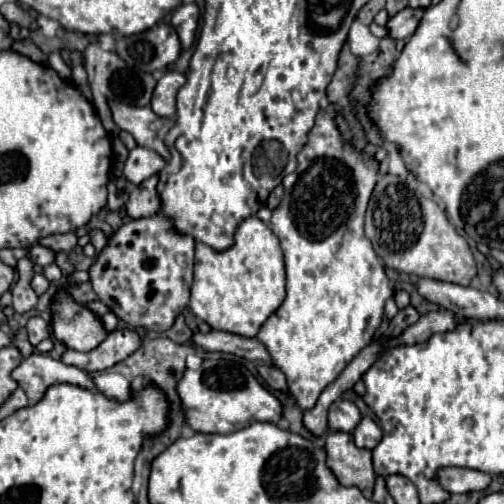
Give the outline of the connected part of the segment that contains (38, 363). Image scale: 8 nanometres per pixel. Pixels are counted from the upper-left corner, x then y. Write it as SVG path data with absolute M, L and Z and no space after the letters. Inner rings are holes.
M31 354L21 362L19 368L13 370L11 376L19 382L21 388L25 388L31 404L37 404L49 386L61 382L95 390L95 384L87 372L75 366L67 366L61 360L53 360L47 354Z

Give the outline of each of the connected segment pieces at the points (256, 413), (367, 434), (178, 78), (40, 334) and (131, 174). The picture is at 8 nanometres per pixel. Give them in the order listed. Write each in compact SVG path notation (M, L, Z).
M203 360L197 370L185 370L177 382L177 396L185 414L185 422L203 434L229 434L253 422L279 422L281 402L265 390L257 378L239 362Z
M363 418L359 422L359 426L355 428L355 432L353 432L355 444L359 448L367 448L367 450L373 450L379 444L381 438L383 438L383 432L371 418Z
M169 70L163 74L163 78L155 86L153 100L151 100L151 108L157 116L163 116L163 118L175 116L175 96L183 84L185 84L185 74L175 70Z
M33 316L33 318L29 318L29 322L27 322L27 334L29 334L29 342L31 342L33 346L37 346L41 340L49 338L49 326L47 326L47 322L45 322L43 318Z
M135 146L129 152L129 158L123 166L123 174L131 184L141 184L149 176L157 174L163 166L165 166L165 160L157 152L143 146Z

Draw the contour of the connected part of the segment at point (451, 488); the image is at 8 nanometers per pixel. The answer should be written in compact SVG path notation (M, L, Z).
M443 468L443 470L439 470L439 482L451 494L481 492L491 484L491 480L493 478L489 474L469 470L469 468Z

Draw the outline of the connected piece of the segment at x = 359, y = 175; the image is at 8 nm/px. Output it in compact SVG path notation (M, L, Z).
M329 110L319 112L315 126L309 132L309 142L299 152L297 170L283 180L285 198L281 206L273 210L271 218L271 230L279 238L281 250L285 254L287 298L279 310L267 318L257 334L257 340L271 356L271 366L285 374L289 392L301 410L313 408L319 394L343 372L343 366L347 366L357 352L365 348L363 334L367 330L369 318L383 310L385 300L393 296L383 262L369 244L369 238L363 234L365 210L377 180L377 162L359 162L359 154L353 150L353 146L341 142L339 130Z

